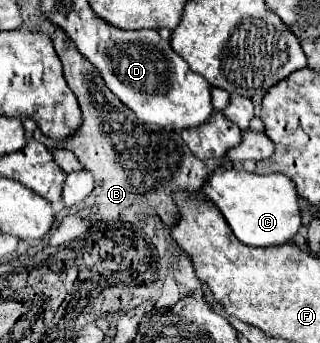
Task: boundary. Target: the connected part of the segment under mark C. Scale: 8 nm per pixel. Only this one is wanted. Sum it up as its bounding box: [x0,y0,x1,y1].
[201,169,301,247]

